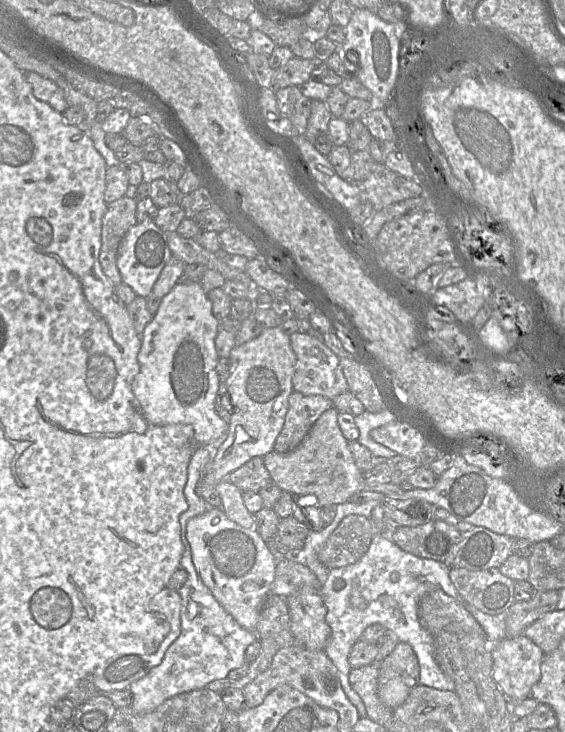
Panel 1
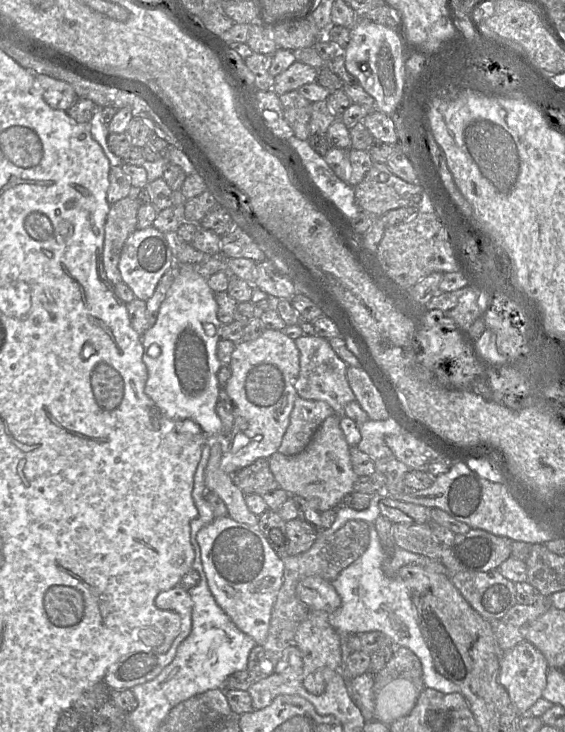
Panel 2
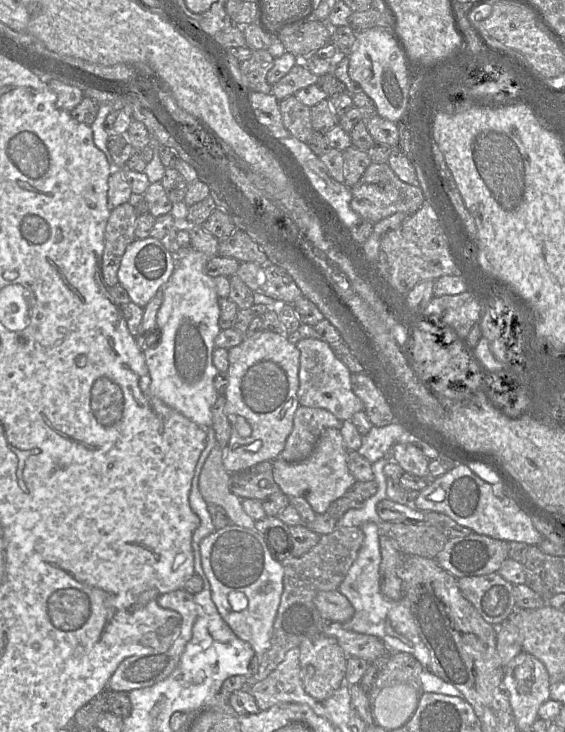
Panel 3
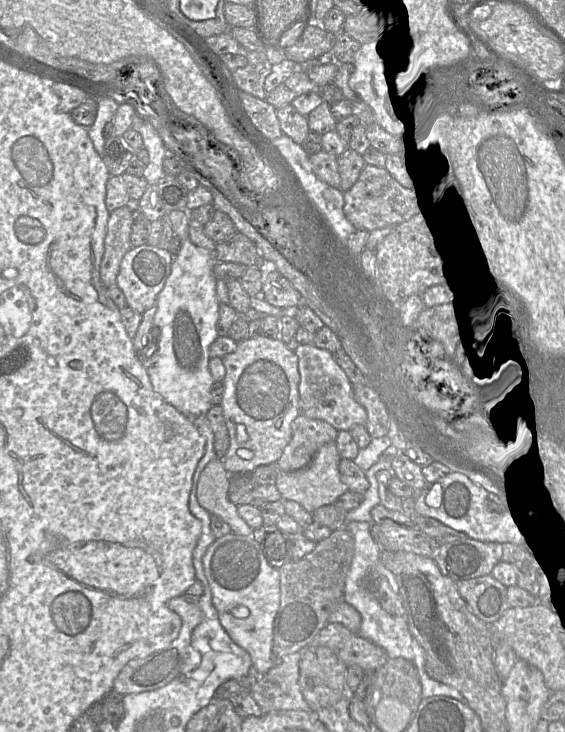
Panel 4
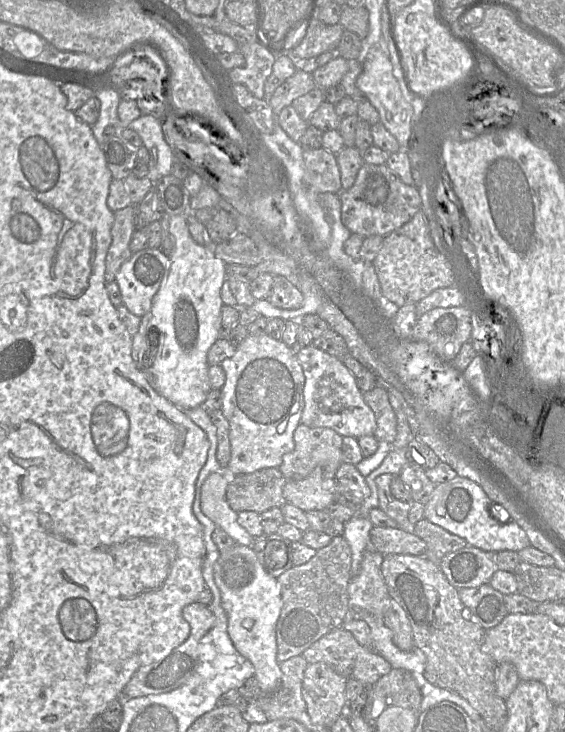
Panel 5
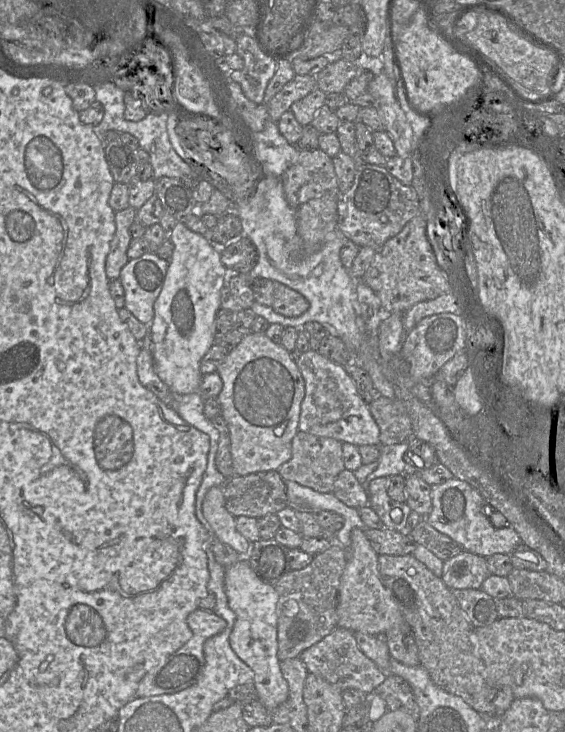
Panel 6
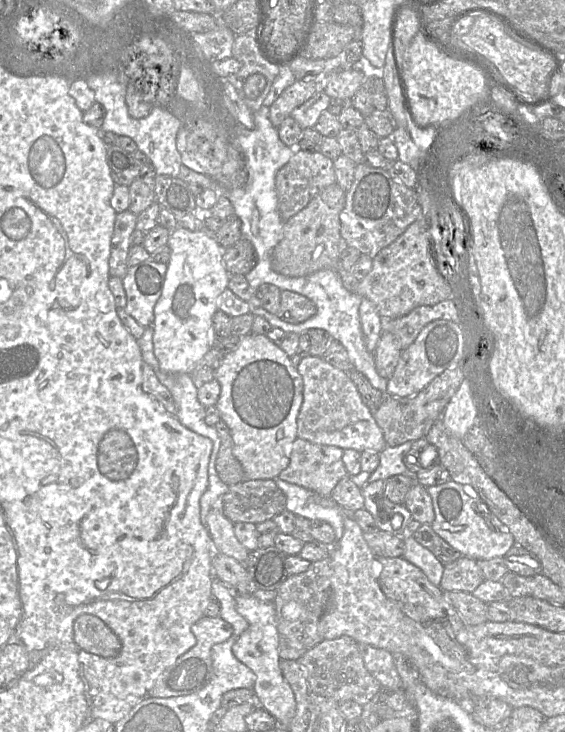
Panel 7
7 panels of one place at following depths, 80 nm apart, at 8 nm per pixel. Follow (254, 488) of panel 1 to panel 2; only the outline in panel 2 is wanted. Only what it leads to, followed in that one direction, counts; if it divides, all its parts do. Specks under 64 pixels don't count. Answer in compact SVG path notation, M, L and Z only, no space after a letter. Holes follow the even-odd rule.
M259 458L232 475L233 483L245 494L264 495L279 488L266 458Z

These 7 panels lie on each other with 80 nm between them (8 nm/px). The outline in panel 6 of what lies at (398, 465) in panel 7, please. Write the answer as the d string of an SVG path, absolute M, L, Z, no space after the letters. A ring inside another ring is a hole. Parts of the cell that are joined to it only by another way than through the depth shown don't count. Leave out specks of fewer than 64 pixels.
M408 441L395 445L380 446L378 467L367 476L366 480L362 484L367 494L370 483L376 478L391 477L394 475L407 477L416 472L404 460L404 455L408 448Z

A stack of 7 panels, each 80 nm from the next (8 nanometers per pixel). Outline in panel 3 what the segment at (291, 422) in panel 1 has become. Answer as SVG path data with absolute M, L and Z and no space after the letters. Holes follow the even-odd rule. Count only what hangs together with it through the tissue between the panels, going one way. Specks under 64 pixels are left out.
M299 406L295 412L293 429L289 434L280 458L299 462L313 452L321 433L327 428L342 428L342 421L322 408Z

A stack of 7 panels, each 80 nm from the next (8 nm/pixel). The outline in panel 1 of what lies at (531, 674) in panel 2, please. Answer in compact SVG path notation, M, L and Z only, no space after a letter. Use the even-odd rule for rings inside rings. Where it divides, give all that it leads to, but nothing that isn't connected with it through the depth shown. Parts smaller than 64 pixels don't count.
M524 634L507 637L492 645L494 681L501 688L506 697L513 703L521 702L530 697L531 688L541 677L541 663L544 653L532 640Z

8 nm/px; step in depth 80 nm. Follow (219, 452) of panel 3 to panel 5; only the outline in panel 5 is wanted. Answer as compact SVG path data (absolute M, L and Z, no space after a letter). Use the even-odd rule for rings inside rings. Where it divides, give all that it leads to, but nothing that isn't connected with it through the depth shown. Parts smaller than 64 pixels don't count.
M210 473L201 486L201 511L222 528L237 544L252 547L254 537L238 522L238 515L226 499L229 474Z

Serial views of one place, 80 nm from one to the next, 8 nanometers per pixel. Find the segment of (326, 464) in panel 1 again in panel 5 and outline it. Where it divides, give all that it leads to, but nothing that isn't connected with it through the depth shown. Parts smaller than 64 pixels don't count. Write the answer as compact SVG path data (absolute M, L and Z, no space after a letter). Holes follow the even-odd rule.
M317 466L302 480L286 480L283 495L287 503L304 512L326 509L338 498L336 475L326 478L325 470Z

